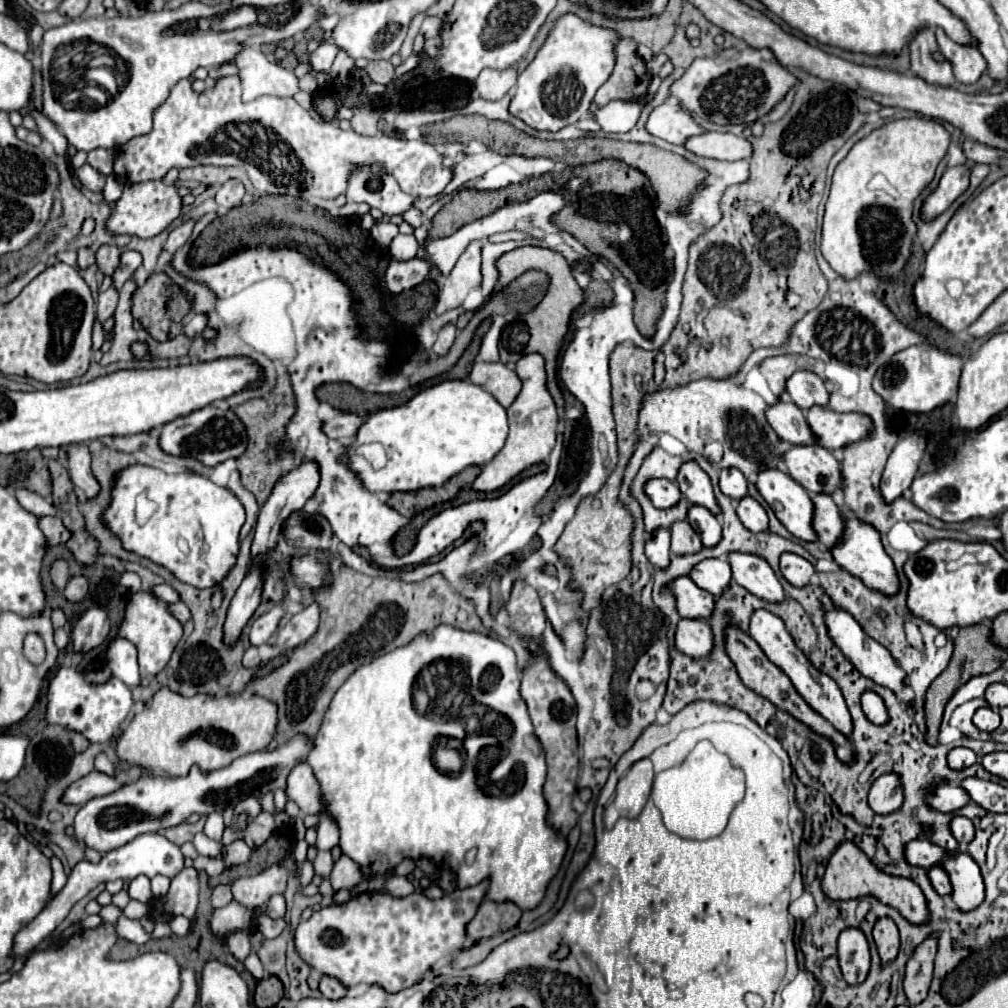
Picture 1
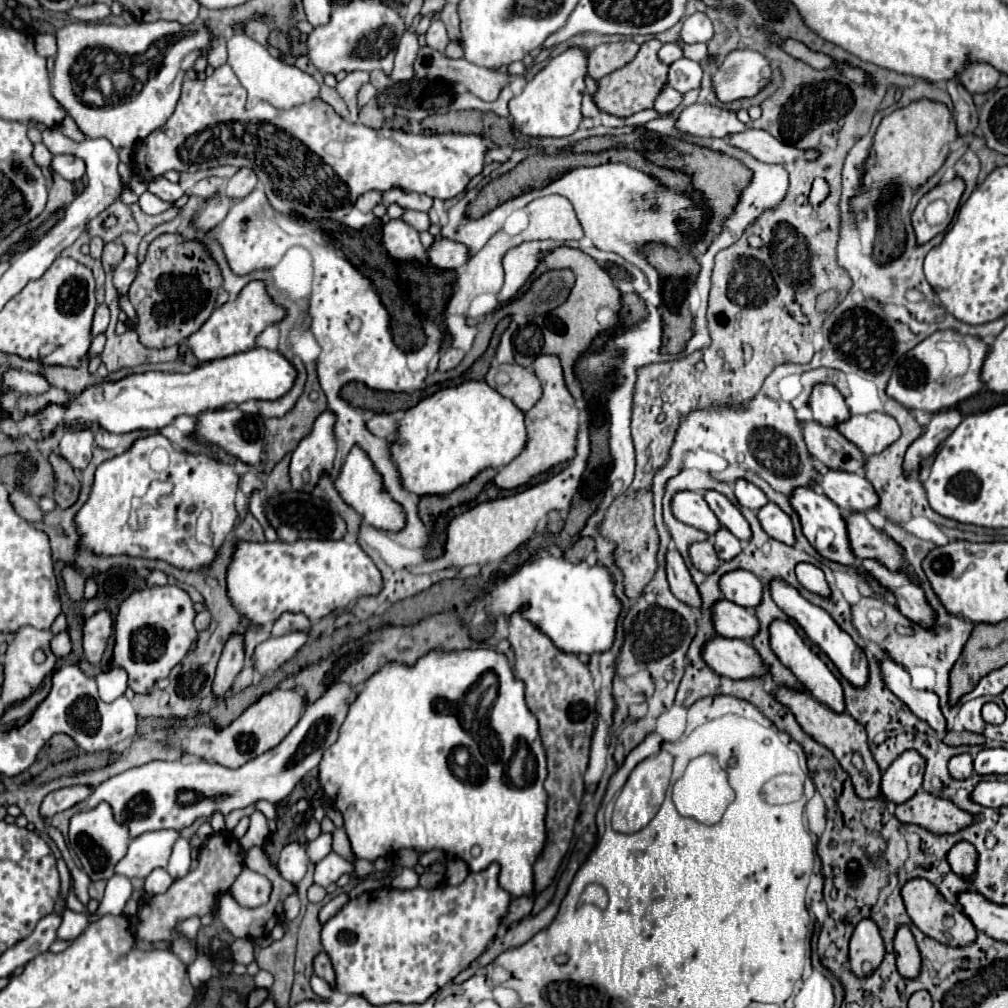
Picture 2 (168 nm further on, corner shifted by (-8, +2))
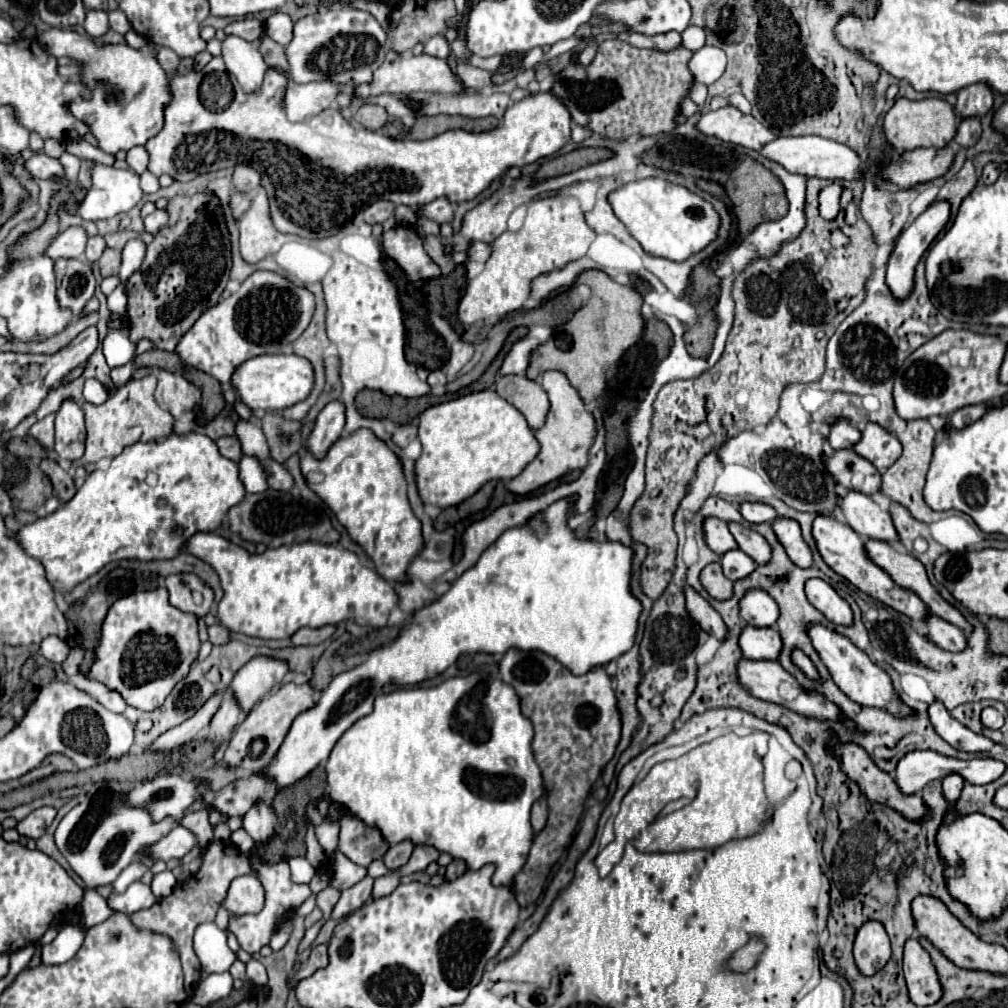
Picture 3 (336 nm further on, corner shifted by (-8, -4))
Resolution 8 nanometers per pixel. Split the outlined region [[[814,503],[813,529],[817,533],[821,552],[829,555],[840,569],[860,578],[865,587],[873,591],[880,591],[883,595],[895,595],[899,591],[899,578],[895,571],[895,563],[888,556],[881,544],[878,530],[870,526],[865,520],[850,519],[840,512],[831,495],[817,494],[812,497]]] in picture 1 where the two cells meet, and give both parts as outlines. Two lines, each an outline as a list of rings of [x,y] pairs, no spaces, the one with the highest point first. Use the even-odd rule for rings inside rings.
[[[817,494],[812,497],[812,500],[814,503],[814,533],[817,533],[821,552],[829,555],[834,545],[842,539],[845,521],[842,521],[842,512],[833,502],[831,495]]]
[[[845,514],[842,515],[842,521],[845,521],[845,531],[842,531],[842,539],[834,545],[833,550],[830,550],[830,558],[840,566],[840,569],[847,570],[855,578],[860,578],[865,587],[880,591],[883,595],[897,594],[900,582],[895,571],[895,563],[884,550],[878,530],[865,520],[850,519]]]

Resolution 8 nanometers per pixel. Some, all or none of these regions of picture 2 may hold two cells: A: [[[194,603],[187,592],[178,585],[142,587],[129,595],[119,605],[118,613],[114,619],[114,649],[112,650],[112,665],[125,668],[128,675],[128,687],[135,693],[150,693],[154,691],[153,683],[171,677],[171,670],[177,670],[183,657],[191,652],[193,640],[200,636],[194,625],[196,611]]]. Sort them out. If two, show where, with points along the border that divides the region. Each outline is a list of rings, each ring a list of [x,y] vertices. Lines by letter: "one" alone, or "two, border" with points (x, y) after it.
A: one

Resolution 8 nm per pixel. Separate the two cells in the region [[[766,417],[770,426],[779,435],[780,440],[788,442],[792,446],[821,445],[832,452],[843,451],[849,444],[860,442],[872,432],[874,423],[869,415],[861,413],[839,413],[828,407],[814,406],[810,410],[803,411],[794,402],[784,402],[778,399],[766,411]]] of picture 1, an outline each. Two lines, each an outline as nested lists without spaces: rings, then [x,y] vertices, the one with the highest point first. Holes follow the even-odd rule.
[[[778,399],[776,404],[768,408],[766,417],[780,440],[784,440],[792,446],[819,444],[811,426],[806,421],[805,411],[801,410],[794,402],[784,402]]]
[[[814,406],[806,410],[805,417],[819,445],[832,452],[860,442],[870,435],[874,426],[867,414],[839,413],[828,407]]]

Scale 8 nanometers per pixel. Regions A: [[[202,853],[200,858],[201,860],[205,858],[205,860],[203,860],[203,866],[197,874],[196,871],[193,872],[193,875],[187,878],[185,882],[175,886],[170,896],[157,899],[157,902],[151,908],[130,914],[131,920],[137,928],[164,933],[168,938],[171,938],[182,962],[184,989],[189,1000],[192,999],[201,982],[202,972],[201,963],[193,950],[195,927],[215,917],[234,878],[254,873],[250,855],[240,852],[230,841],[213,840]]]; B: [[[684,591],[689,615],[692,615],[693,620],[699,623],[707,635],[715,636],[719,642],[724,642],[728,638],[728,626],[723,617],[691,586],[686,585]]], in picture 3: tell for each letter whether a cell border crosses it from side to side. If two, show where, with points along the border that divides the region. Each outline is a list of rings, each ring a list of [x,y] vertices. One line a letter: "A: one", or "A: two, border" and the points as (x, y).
A: one
B: one

